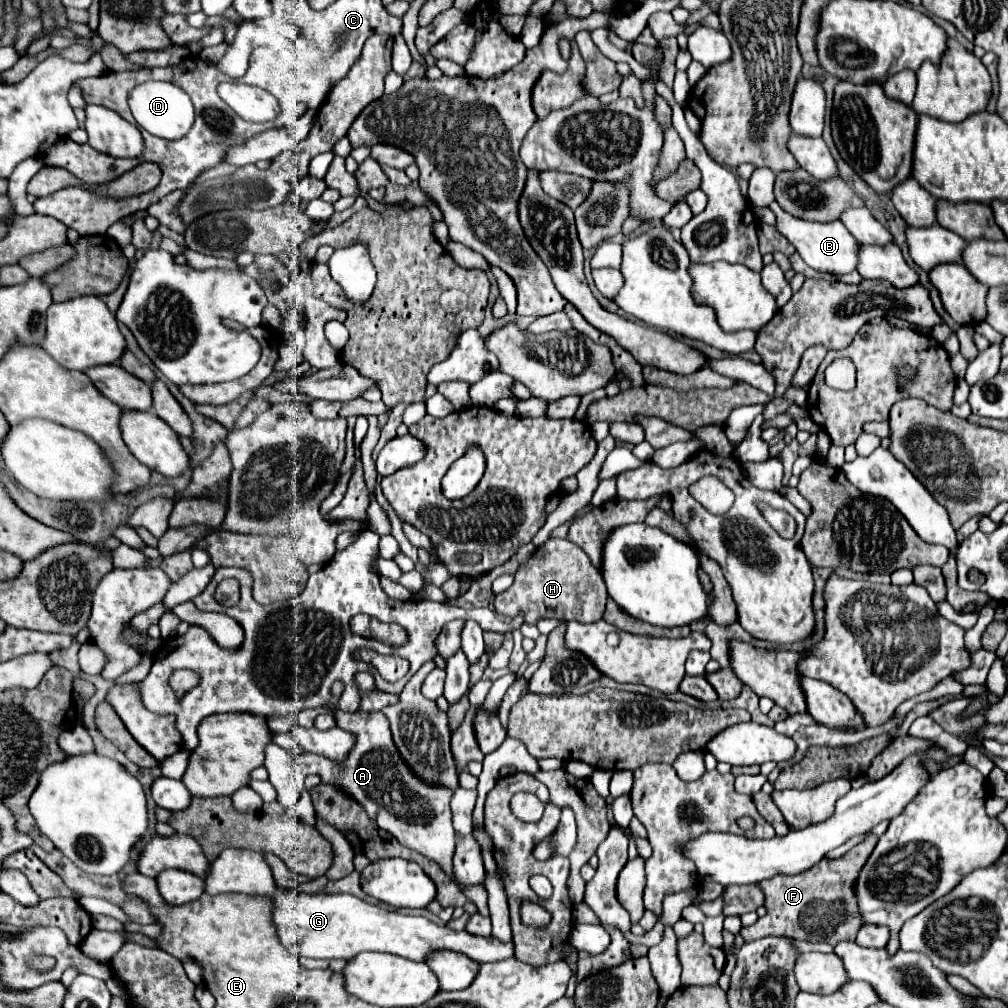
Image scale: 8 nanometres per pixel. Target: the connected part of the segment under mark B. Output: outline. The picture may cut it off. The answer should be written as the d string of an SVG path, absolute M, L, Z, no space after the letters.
M778 202L770 204L772 212L776 214L776 230L796 248L796 252L802 256L802 260L812 266L814 270L820 270L824 274L848 274L856 270L858 262L858 242L856 238L844 228L842 222L810 222L800 220L784 212Z

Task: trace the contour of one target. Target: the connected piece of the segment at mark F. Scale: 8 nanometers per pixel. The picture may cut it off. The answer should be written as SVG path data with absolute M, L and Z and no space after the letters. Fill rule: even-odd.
M868 834L858 846L848 850L844 856L836 860L820 860L812 868L794 874L794 876L774 876L772 880L760 882L766 894L766 916L758 918L756 924L742 928L740 934L746 942L760 940L766 936L792 936L796 940L808 942L828 942L836 946L842 940L854 940L856 932L862 928L864 920L860 920L860 908L856 904L856 876L860 868L866 864L872 848L876 846L878 836ZM824 902L824 904L816 904Z

